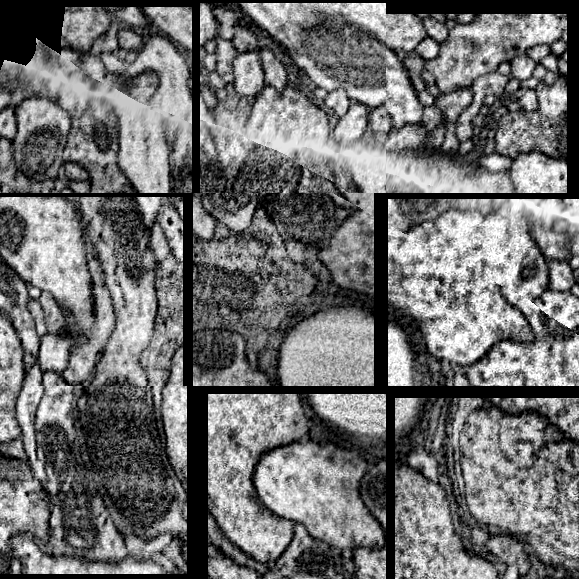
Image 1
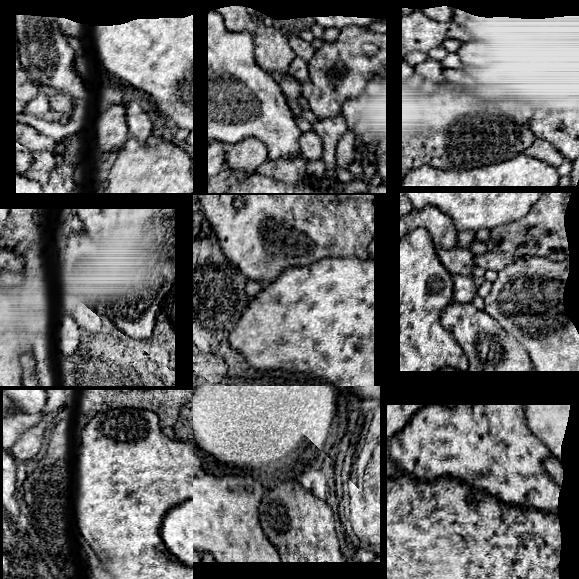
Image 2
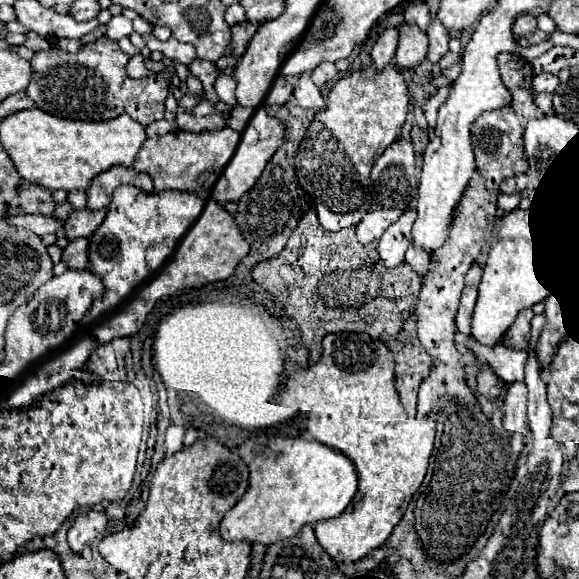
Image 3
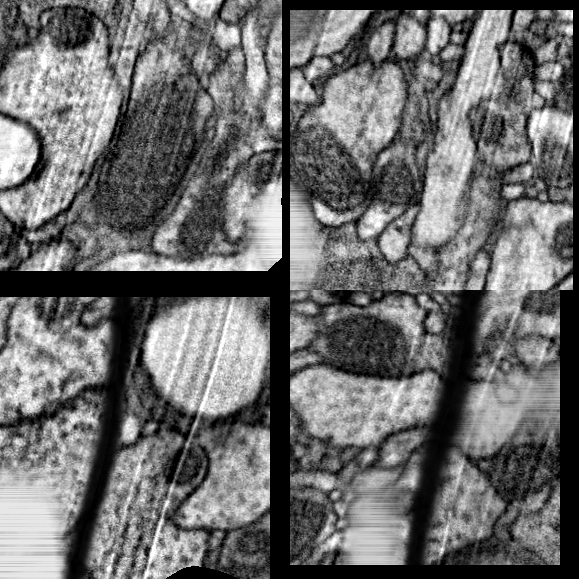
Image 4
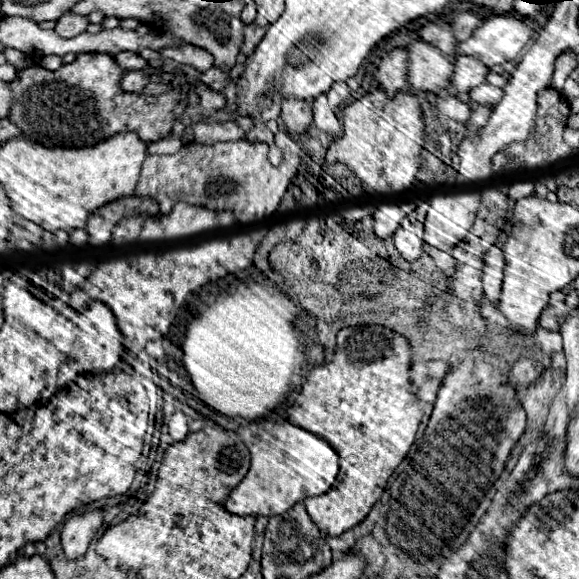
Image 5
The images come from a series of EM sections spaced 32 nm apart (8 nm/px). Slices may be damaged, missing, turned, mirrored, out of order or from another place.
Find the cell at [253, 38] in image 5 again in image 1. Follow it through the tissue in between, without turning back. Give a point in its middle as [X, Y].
[413, 66]

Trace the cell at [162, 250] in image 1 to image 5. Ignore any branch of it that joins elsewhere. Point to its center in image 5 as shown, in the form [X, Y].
[444, 259]

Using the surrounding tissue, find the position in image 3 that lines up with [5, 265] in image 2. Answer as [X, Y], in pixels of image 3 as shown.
[518, 188]

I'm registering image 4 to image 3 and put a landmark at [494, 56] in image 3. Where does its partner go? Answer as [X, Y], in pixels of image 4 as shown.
[495, 47]

